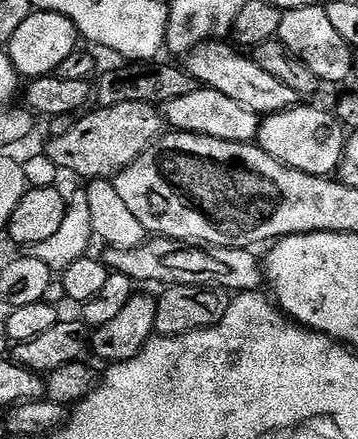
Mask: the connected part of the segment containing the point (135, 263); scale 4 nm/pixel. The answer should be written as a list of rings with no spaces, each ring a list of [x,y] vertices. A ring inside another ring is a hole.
[[[166,236],[149,238],[138,248],[106,247],[103,259],[110,269],[127,274],[135,282],[154,280],[160,286],[195,284],[212,286],[217,290],[230,290],[240,294],[256,292],[263,284],[263,264],[256,251],[247,248],[219,248],[210,250],[193,242],[169,240]]]

